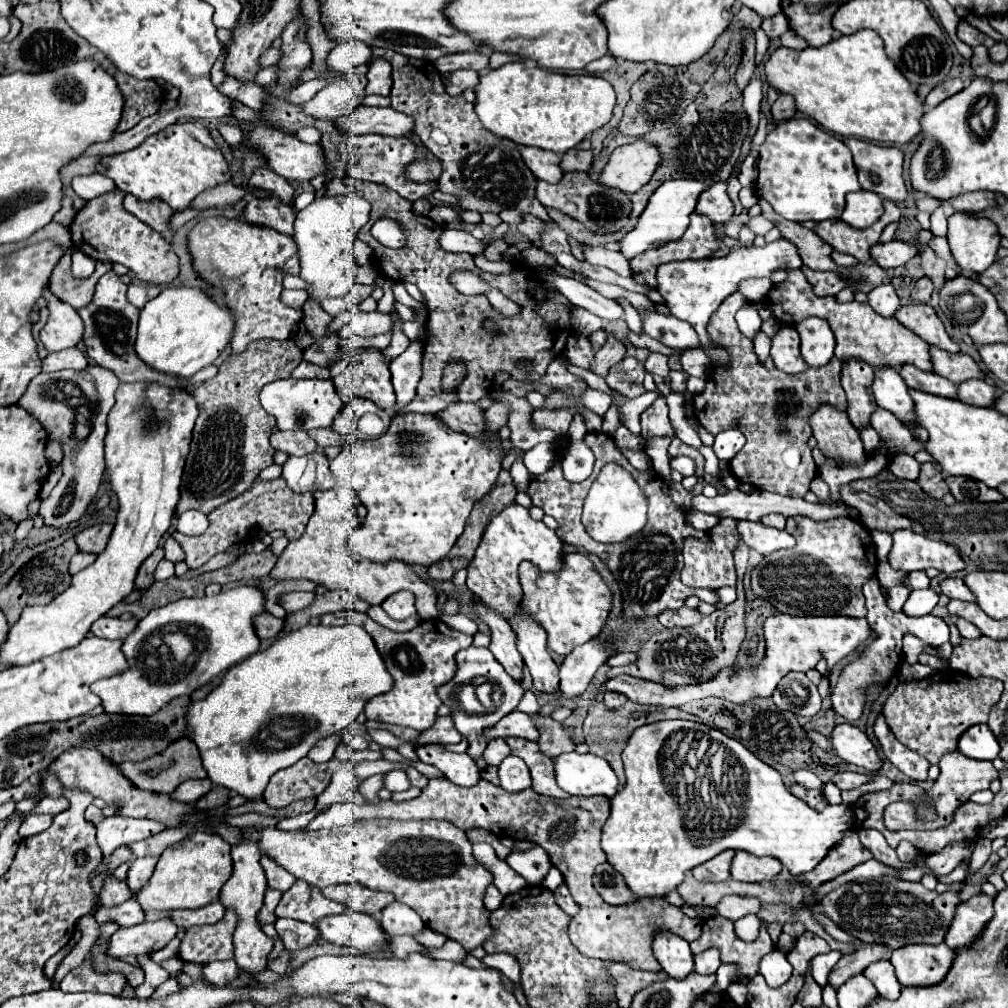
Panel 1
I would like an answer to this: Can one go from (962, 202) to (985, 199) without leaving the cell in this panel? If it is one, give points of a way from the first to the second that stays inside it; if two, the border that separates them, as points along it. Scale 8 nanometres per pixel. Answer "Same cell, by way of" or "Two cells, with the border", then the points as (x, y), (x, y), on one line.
Same cell, by way of (973, 205)

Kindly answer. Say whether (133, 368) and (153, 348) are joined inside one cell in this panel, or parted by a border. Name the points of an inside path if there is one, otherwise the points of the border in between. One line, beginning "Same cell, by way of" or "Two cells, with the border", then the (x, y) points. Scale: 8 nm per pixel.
Two cells, with the border (140, 310), (134, 349), (136, 350), (137, 358), (140, 358), (148, 367), (163, 374), (190, 378), (198, 373), (198, 371), (214, 363)

